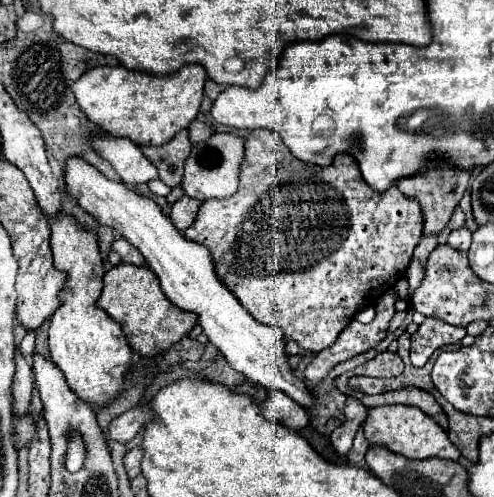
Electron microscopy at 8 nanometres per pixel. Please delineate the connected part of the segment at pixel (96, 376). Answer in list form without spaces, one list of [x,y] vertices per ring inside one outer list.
[[[58,215],[52,221],[52,257],[54,269],[66,273],[62,291],[58,293],[60,307],[50,319],[50,361],[64,373],[70,389],[90,407],[108,407],[124,389],[124,377],[132,367],[132,349],[122,333],[122,327],[102,311],[96,301],[102,293],[102,255],[96,237],[78,227],[72,215]]]

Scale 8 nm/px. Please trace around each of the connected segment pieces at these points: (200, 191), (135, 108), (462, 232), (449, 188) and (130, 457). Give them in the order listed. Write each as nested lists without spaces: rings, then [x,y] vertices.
[[[214,133],[208,141],[194,145],[192,155],[186,159],[182,189],[188,197],[204,199],[222,199],[234,195],[238,189],[238,169],[244,155],[244,139],[232,133]]]
[[[186,65],[178,73],[158,77],[152,73],[130,71],[118,67],[94,67],[86,71],[74,85],[72,93],[88,121],[98,125],[112,137],[126,137],[134,145],[164,145],[180,129],[186,129],[200,111],[204,97],[206,71],[202,65]]]
[[[462,227],[462,229],[456,229],[448,235],[448,245],[458,249],[458,251],[468,251],[470,249],[470,243],[472,243],[472,233]]]
[[[434,165],[432,169],[424,171],[420,175],[414,175],[414,177],[398,181],[398,189],[402,191],[402,195],[406,195],[410,199],[416,199],[420,209],[422,209],[422,215],[424,215],[424,235],[440,233],[446,227],[446,223],[450,221],[454,209],[458,207],[464,191],[466,191],[468,179],[470,179],[470,171],[458,171],[458,169],[452,169],[452,167]]]
[[[134,447],[134,449],[130,449],[130,451],[126,453],[126,457],[124,457],[126,471],[130,473],[130,477],[132,477],[132,479],[140,473],[140,461],[142,461],[142,455],[144,455],[142,447]]]

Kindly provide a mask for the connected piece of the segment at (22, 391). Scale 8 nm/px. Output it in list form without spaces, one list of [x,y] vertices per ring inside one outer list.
[[[16,349],[16,375],[14,375],[14,415],[24,415],[32,397],[32,361],[22,357]]]

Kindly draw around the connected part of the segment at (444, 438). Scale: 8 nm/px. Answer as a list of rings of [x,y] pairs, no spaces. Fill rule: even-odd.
[[[382,405],[370,409],[370,415],[364,423],[364,437],[370,445],[386,447],[408,459],[426,459],[426,457],[442,457],[458,461],[460,451],[452,445],[446,431],[434,423],[424,411],[406,405]]]

